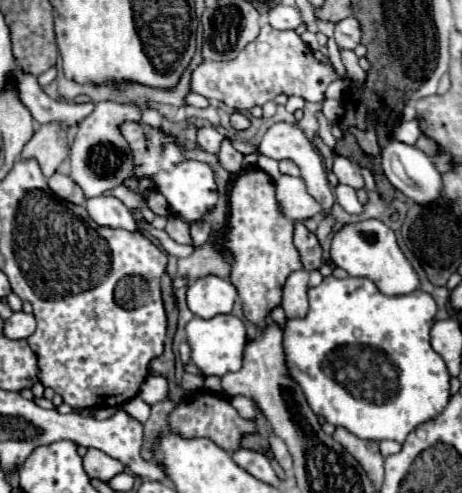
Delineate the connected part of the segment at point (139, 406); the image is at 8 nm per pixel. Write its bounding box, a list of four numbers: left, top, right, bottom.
[123,397,151,423]

